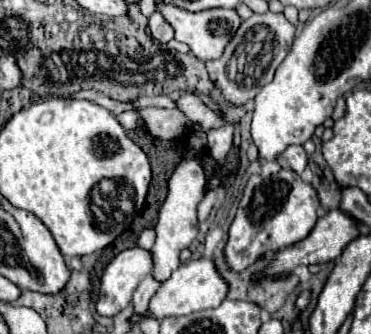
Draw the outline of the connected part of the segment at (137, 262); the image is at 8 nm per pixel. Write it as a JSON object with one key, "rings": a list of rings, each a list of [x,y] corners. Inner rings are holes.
{"rings":[[[139,247],[119,253],[103,271],[99,279],[99,297],[95,311],[103,317],[115,317],[123,311],[137,285],[151,273],[151,253],[139,251]]]}

